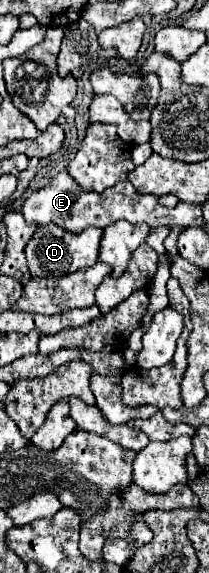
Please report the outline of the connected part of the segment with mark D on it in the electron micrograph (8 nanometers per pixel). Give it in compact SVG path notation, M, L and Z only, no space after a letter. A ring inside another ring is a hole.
M54 223L38 227L26 245L26 259L28 259L30 275L32 277L62 277L62 275L94 265L98 261L102 233L104 231L100 227L88 227L82 233L64 231L62 227Z

